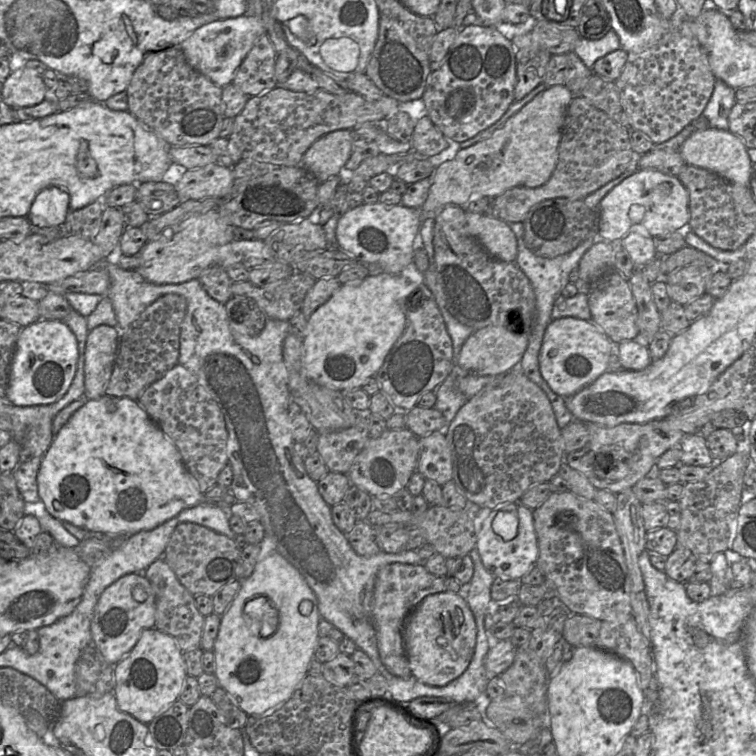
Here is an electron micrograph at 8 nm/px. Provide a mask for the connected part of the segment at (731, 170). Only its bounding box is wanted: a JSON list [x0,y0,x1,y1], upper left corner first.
[679,128,752,187]

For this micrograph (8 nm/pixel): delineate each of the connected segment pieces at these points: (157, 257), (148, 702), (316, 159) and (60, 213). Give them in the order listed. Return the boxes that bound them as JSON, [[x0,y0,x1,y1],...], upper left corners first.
[[136,209,234,284],[113,628,187,724],[301,129,356,183],[29,187,68,226]]

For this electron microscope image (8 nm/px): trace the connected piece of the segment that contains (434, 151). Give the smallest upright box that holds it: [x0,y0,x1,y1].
[410,115,448,156]

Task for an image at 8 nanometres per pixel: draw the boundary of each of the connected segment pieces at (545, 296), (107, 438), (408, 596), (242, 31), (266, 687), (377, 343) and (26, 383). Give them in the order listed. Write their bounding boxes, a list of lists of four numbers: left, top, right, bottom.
[[507,222,602,429],[37,395,204,535],[373,563,460,678],[178,15,266,87],[214,550,321,716],[302,272,421,392],[6,319,79,406]]

